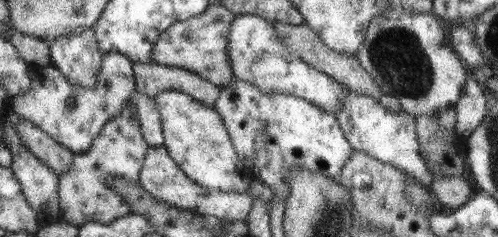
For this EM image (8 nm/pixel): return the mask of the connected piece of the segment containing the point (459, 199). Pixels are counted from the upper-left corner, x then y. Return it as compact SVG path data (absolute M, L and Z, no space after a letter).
M434 176L427 186L442 205L454 210L472 199L472 187L462 177Z

